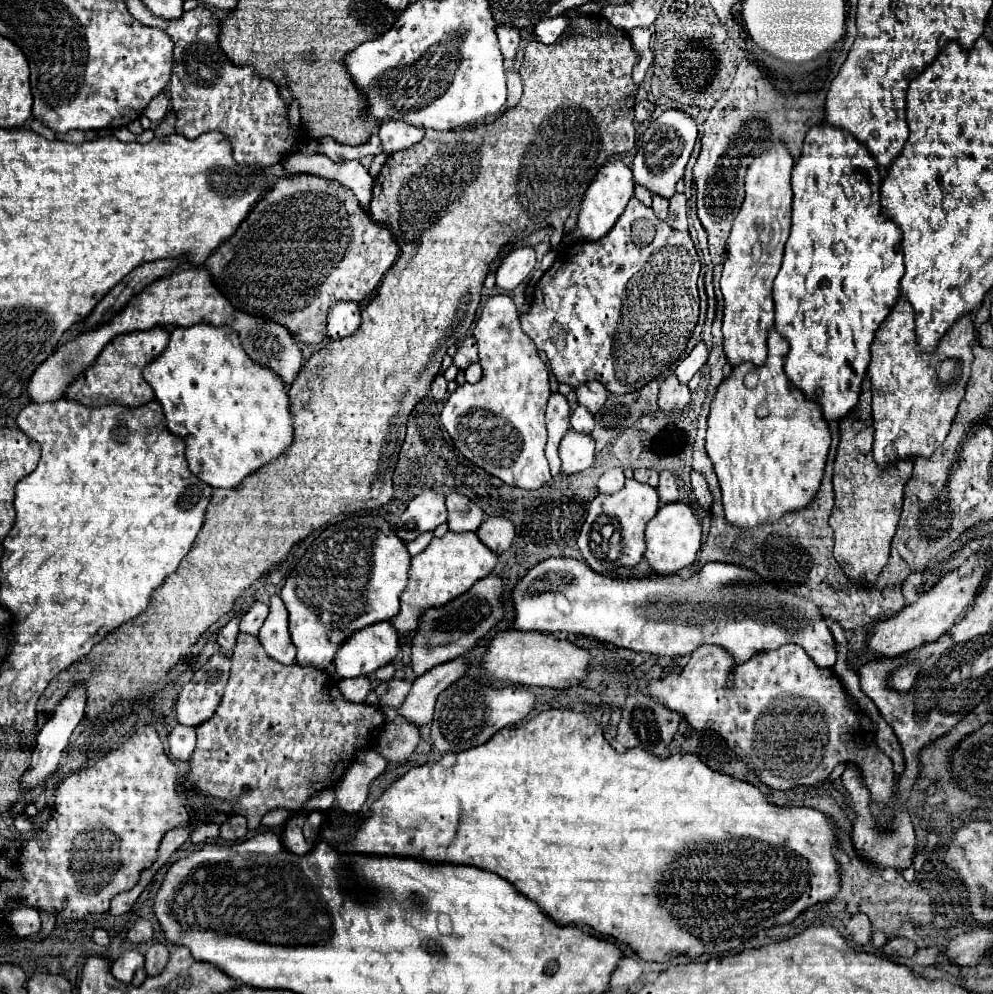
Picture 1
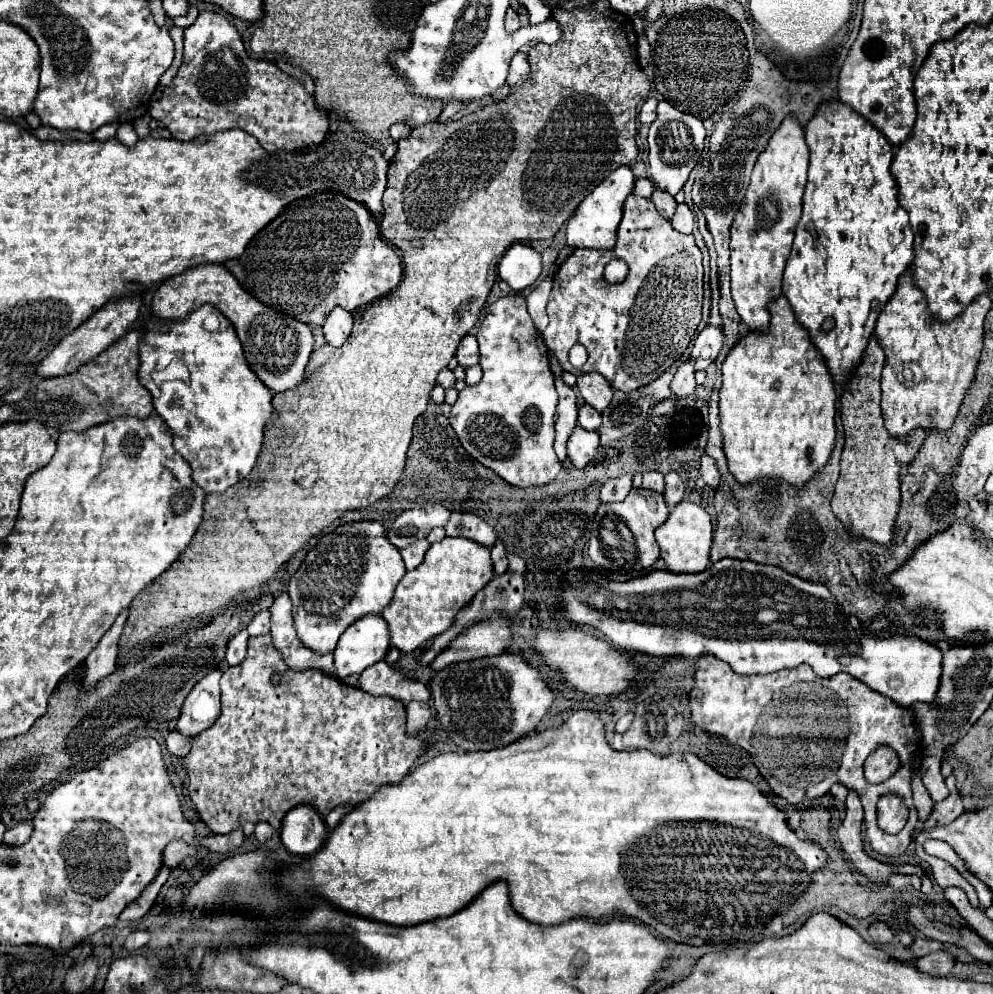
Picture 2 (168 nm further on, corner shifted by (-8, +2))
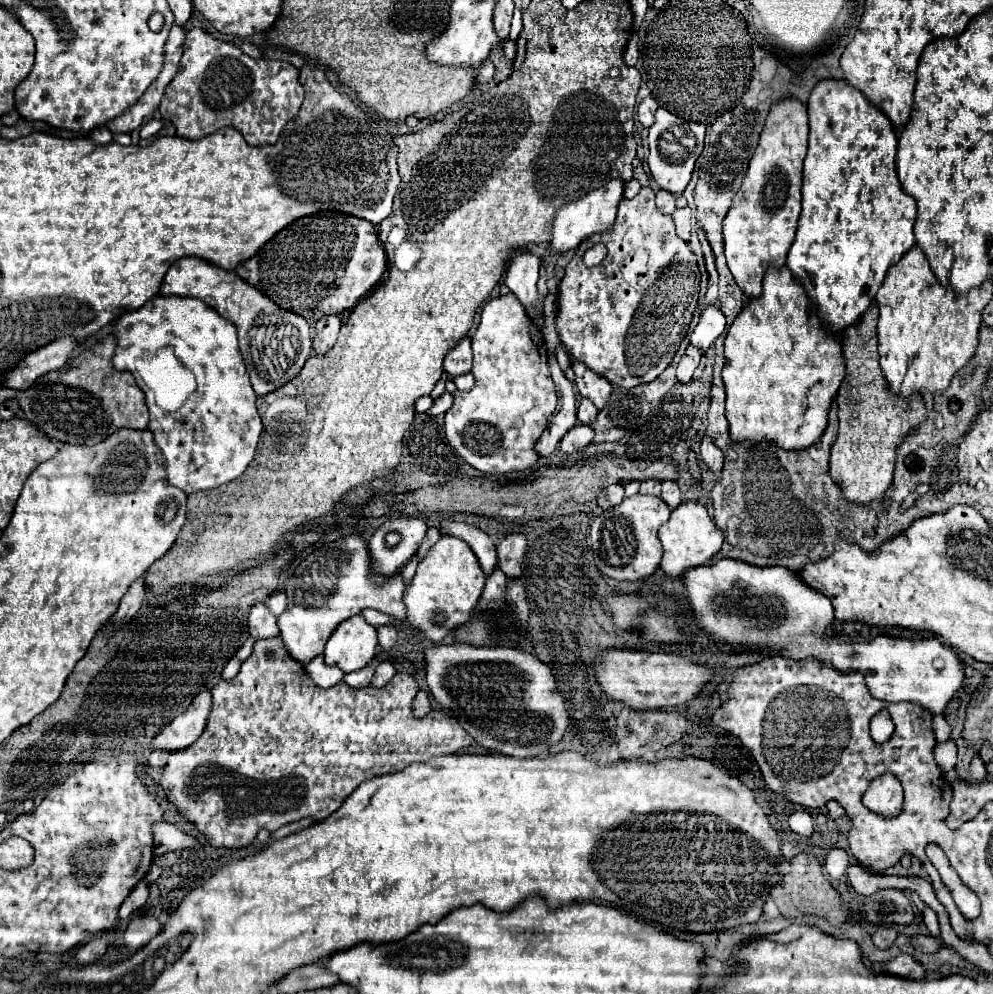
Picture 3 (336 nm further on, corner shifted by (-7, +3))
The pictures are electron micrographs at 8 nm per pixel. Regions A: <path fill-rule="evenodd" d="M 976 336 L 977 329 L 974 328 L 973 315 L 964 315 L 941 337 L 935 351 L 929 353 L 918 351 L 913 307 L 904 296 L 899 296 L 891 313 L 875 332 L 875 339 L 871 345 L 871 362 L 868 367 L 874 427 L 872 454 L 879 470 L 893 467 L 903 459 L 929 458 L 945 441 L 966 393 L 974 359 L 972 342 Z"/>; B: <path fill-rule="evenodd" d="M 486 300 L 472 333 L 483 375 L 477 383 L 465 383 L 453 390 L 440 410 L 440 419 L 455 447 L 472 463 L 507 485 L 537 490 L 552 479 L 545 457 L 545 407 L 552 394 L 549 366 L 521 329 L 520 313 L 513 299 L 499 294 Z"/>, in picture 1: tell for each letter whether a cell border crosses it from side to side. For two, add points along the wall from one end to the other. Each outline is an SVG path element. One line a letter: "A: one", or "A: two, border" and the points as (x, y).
A: one
B: one

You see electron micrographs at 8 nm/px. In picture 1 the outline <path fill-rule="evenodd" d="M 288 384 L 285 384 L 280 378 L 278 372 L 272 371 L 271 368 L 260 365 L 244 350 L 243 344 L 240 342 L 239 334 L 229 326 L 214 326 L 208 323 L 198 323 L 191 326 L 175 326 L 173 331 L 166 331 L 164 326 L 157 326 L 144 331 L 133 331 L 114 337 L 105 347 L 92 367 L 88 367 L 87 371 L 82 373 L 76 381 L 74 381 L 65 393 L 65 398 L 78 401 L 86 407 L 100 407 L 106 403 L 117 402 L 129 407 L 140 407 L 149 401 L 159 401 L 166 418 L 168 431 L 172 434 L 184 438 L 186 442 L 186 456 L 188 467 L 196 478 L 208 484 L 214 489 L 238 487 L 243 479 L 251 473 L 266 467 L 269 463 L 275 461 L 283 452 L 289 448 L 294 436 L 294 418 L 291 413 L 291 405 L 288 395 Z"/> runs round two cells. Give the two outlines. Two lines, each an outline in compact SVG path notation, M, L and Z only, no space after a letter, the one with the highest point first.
M198 323L175 326L163 353L143 371L166 418L168 431L184 438L188 467L196 478L214 489L238 487L251 473L266 467L289 448L294 436L294 418L288 384L278 372L260 365L244 350L239 334L229 326Z
M164 326L144 331L133 331L114 337L105 347L92 367L82 373L65 393L65 398L78 401L86 407L100 407L117 402L129 407L140 407L156 400L151 385L145 381L143 371L147 364L163 353L170 338Z

